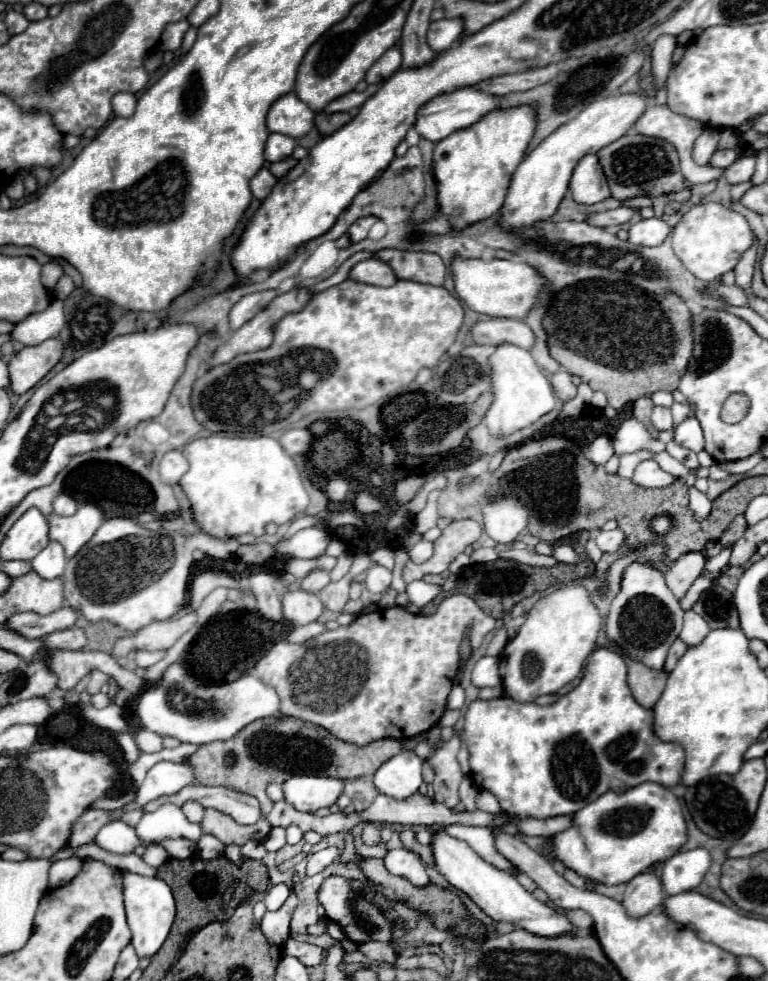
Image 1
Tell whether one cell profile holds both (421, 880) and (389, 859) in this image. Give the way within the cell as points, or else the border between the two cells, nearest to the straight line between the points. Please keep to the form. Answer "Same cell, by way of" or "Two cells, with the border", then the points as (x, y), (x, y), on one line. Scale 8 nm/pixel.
Same cell, by way of (406, 868)

